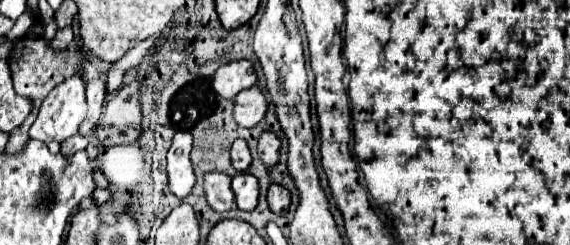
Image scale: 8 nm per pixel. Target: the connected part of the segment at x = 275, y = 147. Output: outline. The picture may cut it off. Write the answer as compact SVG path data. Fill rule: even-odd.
M265 131L265 133L259 137L259 147L257 147L257 151L259 151L261 161L263 161L269 169L277 165L277 161L279 161L279 149L281 149L281 139L279 139L275 133Z

